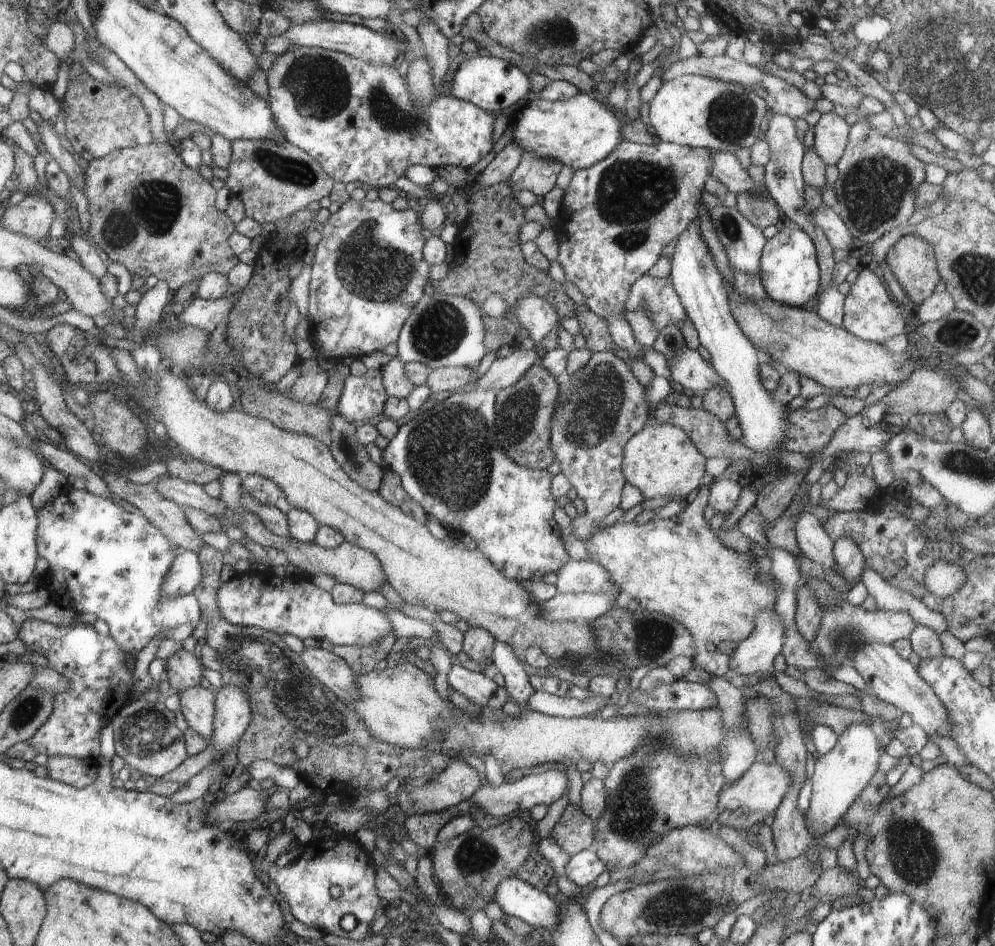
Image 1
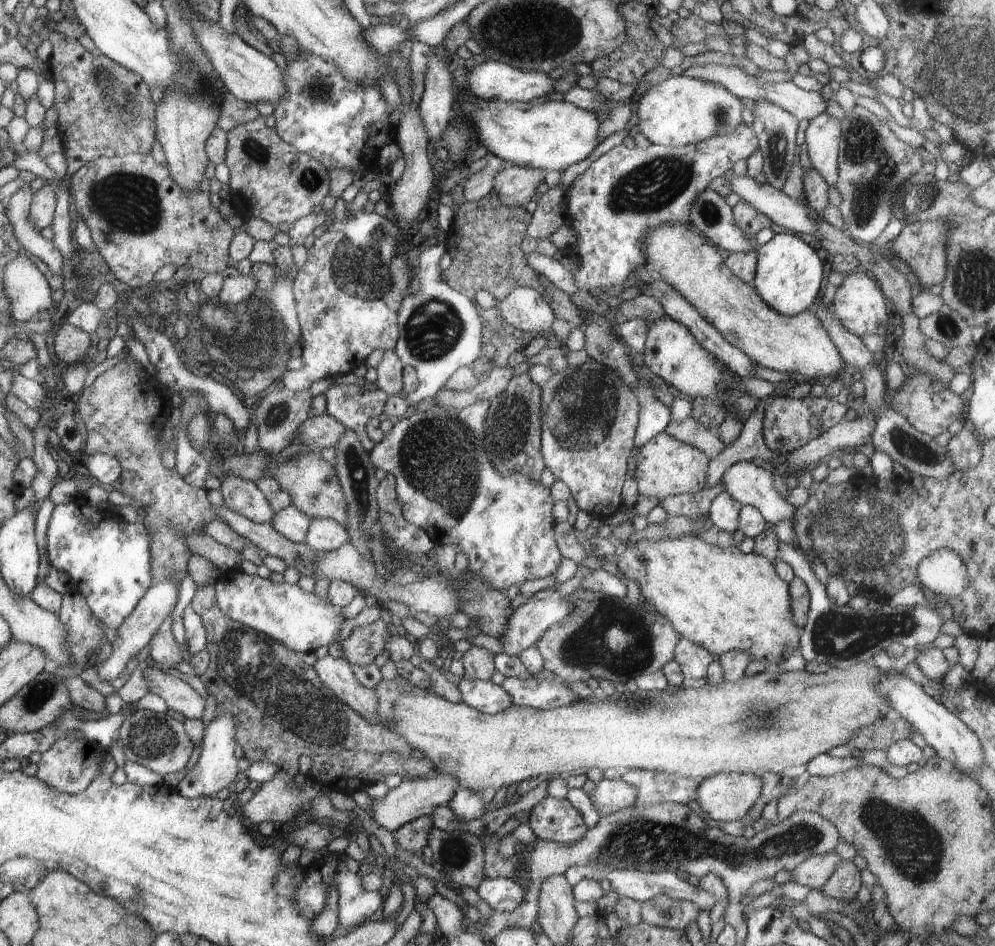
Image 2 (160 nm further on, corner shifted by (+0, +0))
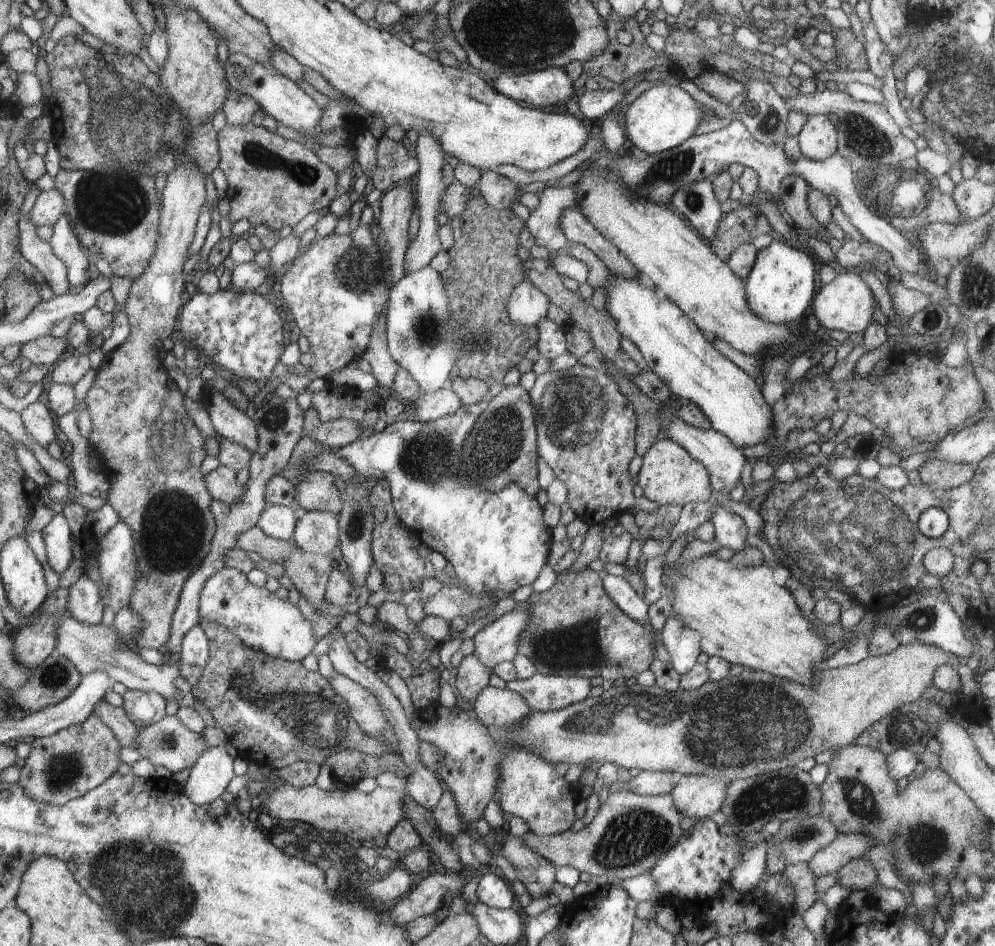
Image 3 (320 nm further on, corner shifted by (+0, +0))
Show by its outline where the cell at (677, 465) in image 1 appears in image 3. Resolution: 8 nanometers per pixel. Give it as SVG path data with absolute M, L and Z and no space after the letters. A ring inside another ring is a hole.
M668 437L658 440L645 452L641 469L637 472L639 493L659 505L701 503L710 500L713 488L706 467L690 456L683 446Z

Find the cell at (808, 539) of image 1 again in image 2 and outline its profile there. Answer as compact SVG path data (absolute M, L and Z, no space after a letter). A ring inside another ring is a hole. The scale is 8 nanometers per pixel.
M738 461L727 468L720 481L724 491L741 505L750 505L759 510L762 516L773 525L780 519L789 518L792 522L795 506L786 502L774 489L773 472L751 461Z

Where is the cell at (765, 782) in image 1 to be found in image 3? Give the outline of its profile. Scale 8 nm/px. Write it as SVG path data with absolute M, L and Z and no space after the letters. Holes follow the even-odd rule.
M683 775L670 794L675 809L684 817L708 819L721 809L728 783L706 775Z

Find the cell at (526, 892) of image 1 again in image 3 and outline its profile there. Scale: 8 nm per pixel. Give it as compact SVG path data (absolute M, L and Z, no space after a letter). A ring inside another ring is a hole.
M489 868L478 882L478 900L495 909L509 909L514 904L514 893L510 882L500 872Z

